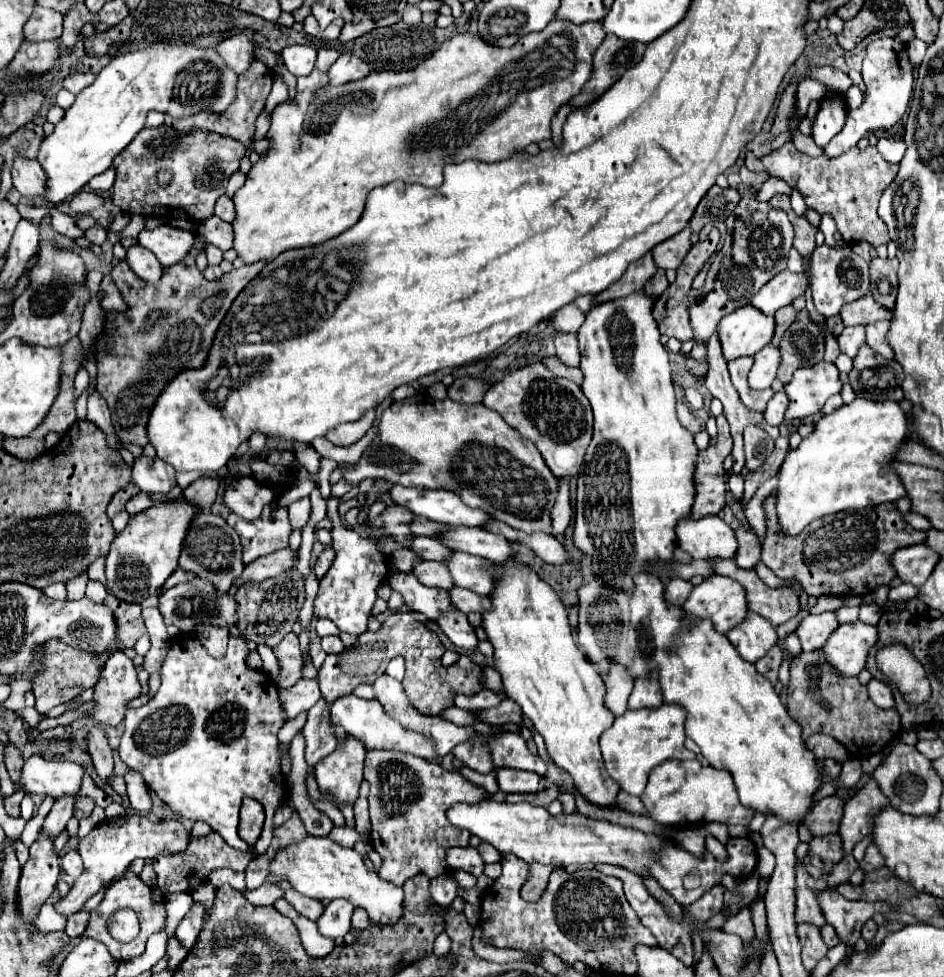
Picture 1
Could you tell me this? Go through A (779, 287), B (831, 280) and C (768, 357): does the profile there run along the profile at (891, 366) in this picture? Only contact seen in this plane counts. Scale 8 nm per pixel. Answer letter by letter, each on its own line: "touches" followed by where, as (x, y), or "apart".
A: apart
B: apart
C: apart

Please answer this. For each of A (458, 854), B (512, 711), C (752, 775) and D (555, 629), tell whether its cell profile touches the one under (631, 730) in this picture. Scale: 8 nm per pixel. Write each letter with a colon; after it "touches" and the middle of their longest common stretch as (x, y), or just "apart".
A: apart
B: apart
C: touches (685, 712)
D: touches (603, 759)

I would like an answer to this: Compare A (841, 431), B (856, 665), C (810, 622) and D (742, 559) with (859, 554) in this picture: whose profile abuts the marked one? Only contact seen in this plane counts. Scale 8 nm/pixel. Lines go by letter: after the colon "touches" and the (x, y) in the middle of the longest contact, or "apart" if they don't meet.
A: touches (819, 517)
B: apart
C: apart
D: touches (761, 553)

